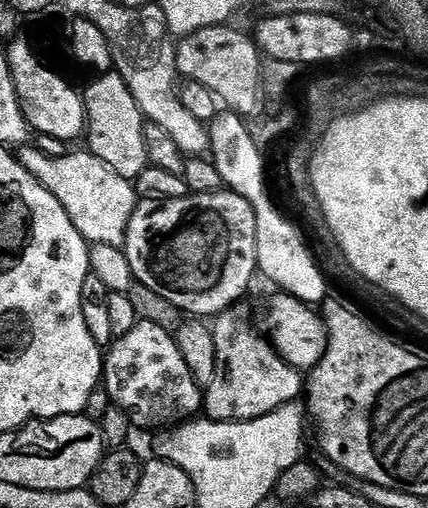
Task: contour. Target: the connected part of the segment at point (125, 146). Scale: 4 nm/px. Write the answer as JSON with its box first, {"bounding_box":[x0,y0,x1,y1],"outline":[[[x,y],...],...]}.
{"bounding_box":[82,70,150,182],"outline":[[[115,70],[111,72],[105,72],[103,74],[97,75],[95,79],[96,81],[94,81],[88,89],[83,89],[82,92],[84,98],[84,114],[86,117],[86,141],[88,140],[88,144],[86,144],[87,151],[93,152],[93,154],[95,154],[99,160],[106,162],[106,166],[113,168],[113,170],[117,172],[117,174],[119,174],[122,178],[126,178],[127,180],[135,182],[138,178],[138,174],[142,174],[142,170],[149,167],[150,164],[147,156],[146,142],[143,140],[143,128],[145,123],[144,114],[140,111],[138,102],[134,102],[134,94],[130,94],[130,90],[126,86],[126,82],[120,76],[119,72]]]}

